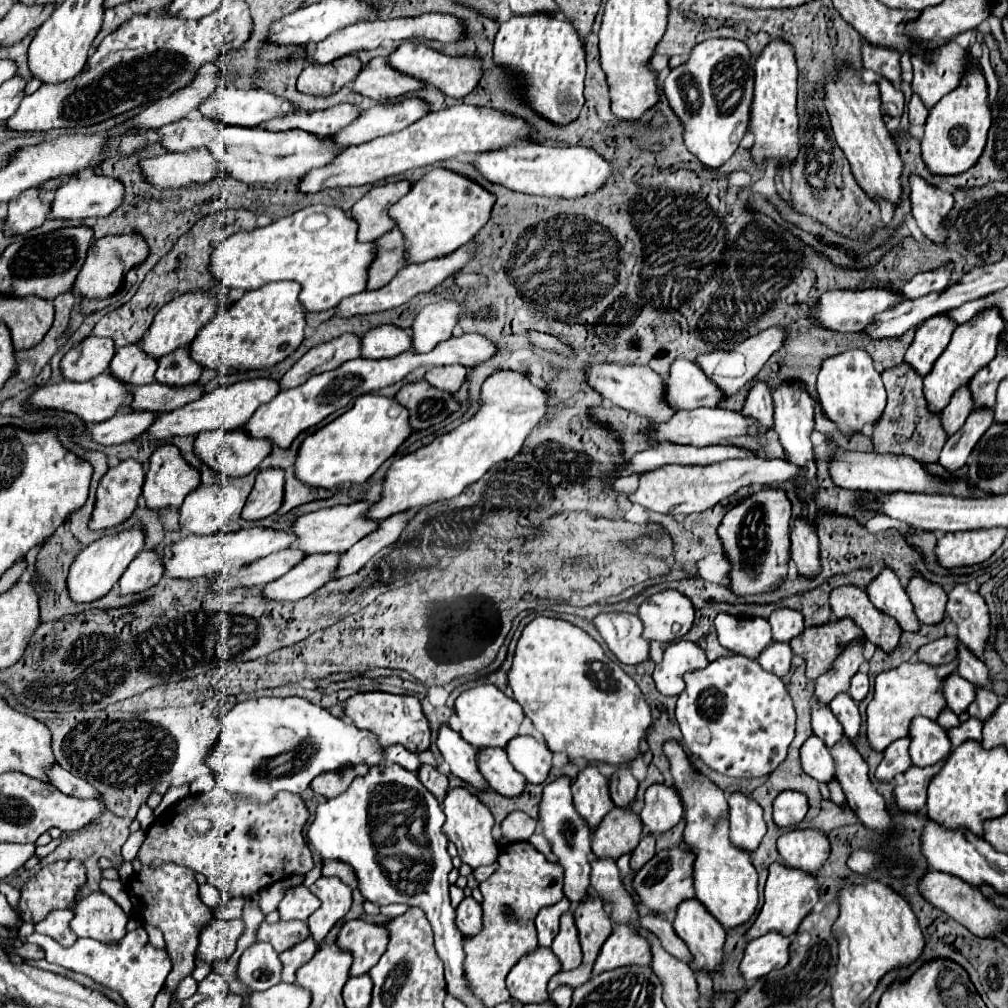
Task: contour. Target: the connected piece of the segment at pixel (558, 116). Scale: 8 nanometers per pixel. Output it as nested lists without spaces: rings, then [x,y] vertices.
[[[549,13],[511,17],[499,27],[493,51],[495,63],[525,77],[525,99],[539,115],[557,125],[577,119],[583,107],[585,43],[571,19],[553,17]]]

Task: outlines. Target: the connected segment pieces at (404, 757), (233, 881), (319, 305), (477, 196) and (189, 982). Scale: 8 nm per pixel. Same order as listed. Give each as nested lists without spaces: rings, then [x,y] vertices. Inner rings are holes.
[[[389,745],[389,747],[383,747],[383,757],[387,763],[397,763],[409,771],[417,771],[421,761],[417,759],[415,753],[411,753],[409,749],[405,749],[403,745]]]
[[[213,789],[203,795],[187,795],[163,811],[147,829],[137,857],[143,865],[165,861],[189,865],[203,873],[207,883],[215,885],[227,899],[247,897],[289,875],[313,869],[313,855],[303,835],[307,819],[309,811],[303,799],[293,793],[277,793],[277,799],[259,805]]]
[[[309,205],[309,207],[299,209],[299,211],[283,217],[283,219],[277,219],[275,223],[271,223],[267,227],[259,227],[259,229],[253,229],[253,231],[239,231],[233,237],[227,237],[211,255],[211,271],[225,287],[239,287],[239,289],[245,289],[245,291],[259,289],[259,287],[267,285],[269,281],[293,279],[293,281],[301,283],[301,287],[303,287],[299,297],[301,297],[301,303],[305,305],[305,309],[307,311],[325,311],[325,309],[337,307],[341,303],[341,299],[365,291],[367,273],[369,273],[371,263],[373,263],[373,257],[377,255],[377,245],[373,241],[361,243],[357,239],[357,229],[359,229],[357,221],[353,217],[349,217],[339,207]],[[311,213],[327,213],[329,223],[315,233],[305,231],[301,227],[301,223]]]
[[[443,167],[425,173],[411,191],[391,207],[391,217],[397,221],[397,227],[403,229],[403,237],[407,239],[407,263],[423,263],[443,257],[469,243],[489,221],[493,205],[495,195],[461,173]]]
[[[187,975],[187,977],[179,983],[179,987],[177,987],[177,999],[183,1001],[183,999],[195,995],[195,991],[197,991],[197,981],[193,979],[193,975]]]

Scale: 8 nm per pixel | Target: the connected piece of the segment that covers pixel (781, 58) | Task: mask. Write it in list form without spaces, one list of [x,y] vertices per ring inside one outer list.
[[[773,39],[755,61],[755,97],[753,97],[753,121],[749,131],[755,135],[751,147],[755,163],[775,159],[781,165],[787,165],[797,157],[799,151],[799,117],[797,117],[797,59],[793,45],[785,39]]]

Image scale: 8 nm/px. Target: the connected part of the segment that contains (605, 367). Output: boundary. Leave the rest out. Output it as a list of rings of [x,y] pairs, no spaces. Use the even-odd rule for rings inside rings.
[[[599,363],[589,369],[589,385],[599,391],[613,405],[623,407],[635,415],[641,415],[655,423],[665,423],[675,415],[675,409],[665,397],[665,381],[649,367],[639,365],[619,365],[619,363]]]

